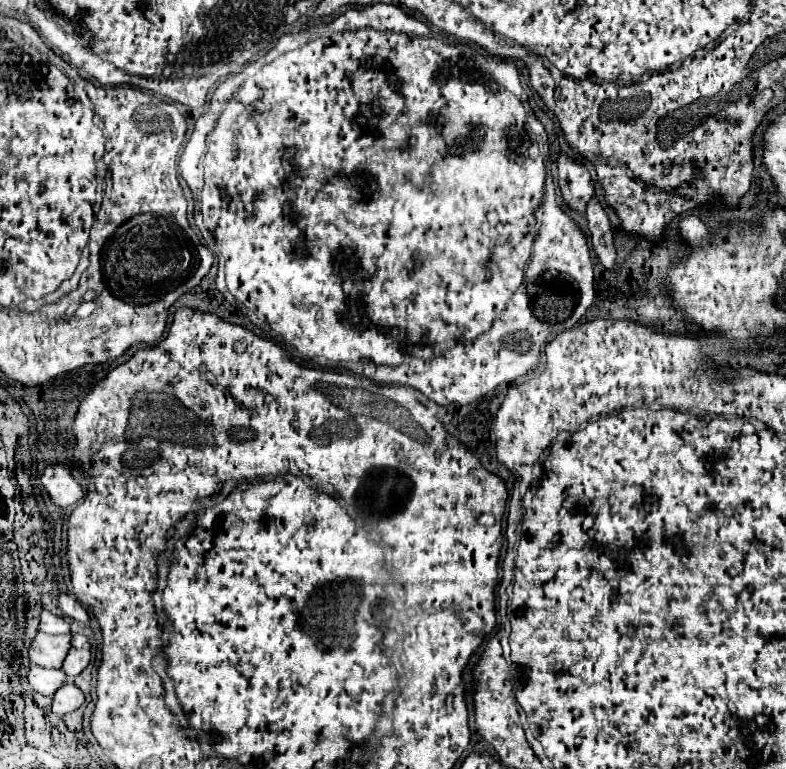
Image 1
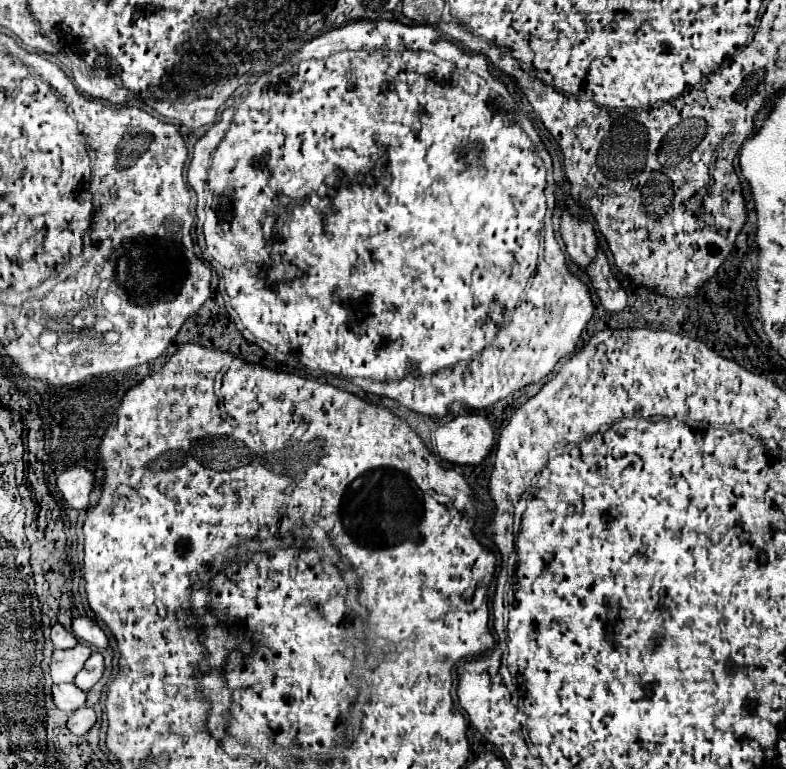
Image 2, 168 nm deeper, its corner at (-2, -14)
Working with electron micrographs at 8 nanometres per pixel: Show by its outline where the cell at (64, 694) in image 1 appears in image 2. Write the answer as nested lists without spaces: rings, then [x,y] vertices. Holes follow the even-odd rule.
[[[88,706],[80,708],[78,712],[72,712],[68,722],[66,722],[68,730],[72,734],[76,734],[76,736],[84,736],[86,732],[92,730],[94,724],[96,724],[96,712],[92,708],[88,708]]]

